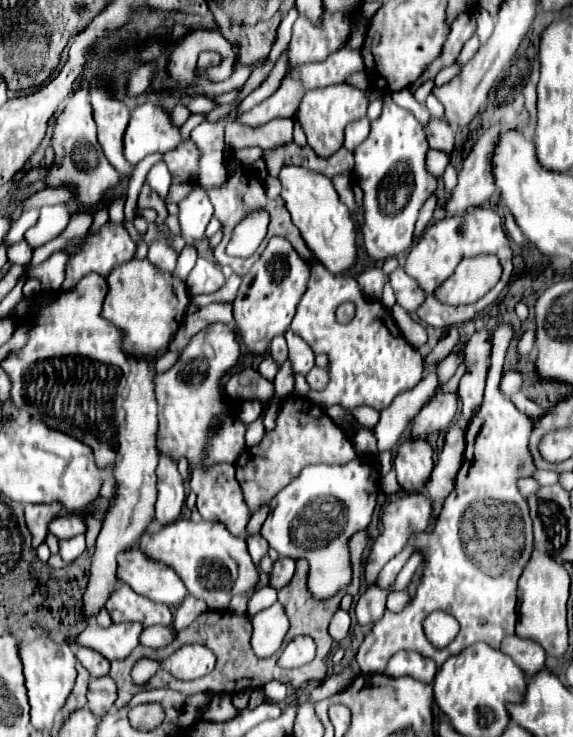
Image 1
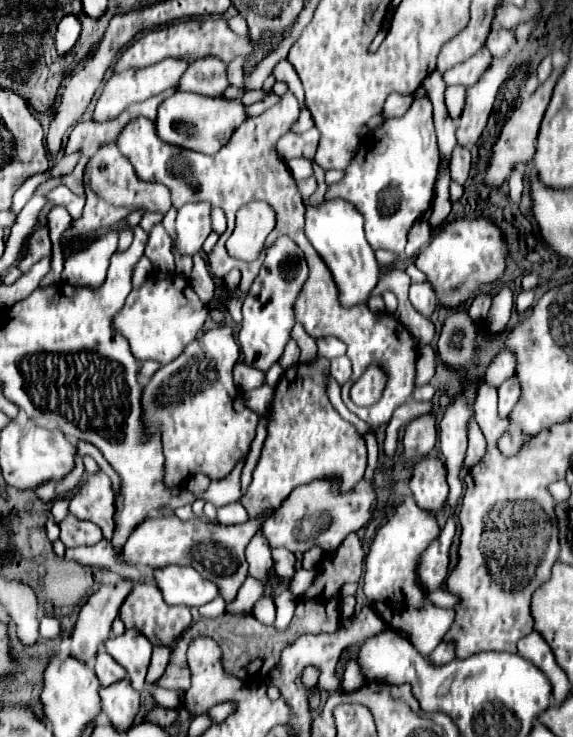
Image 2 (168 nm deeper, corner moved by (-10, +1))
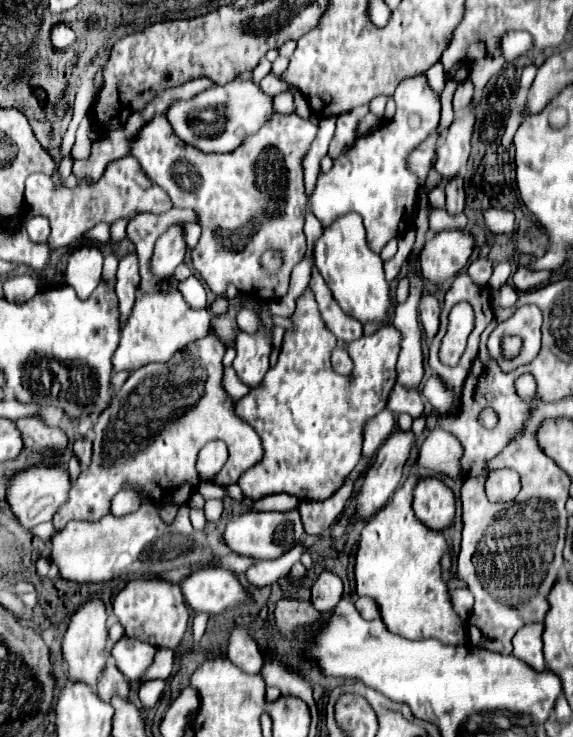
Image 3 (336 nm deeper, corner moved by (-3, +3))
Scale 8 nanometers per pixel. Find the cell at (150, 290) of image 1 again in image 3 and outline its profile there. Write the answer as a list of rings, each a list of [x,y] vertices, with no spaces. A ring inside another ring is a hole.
[[[138,290],[132,314],[122,328],[120,346],[112,358],[114,370],[116,372],[136,370],[136,368],[142,368],[144,364],[164,362],[172,358],[180,348],[188,346],[190,342],[200,340],[200,336],[206,336],[210,330],[210,320],[212,320],[212,314],[208,308],[202,308],[202,310],[190,308],[178,290],[174,292]]]

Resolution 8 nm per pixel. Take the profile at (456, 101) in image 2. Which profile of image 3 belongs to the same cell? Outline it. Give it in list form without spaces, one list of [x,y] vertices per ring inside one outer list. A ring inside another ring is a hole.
[[[468,80],[468,82],[462,82],[462,84],[456,88],[456,92],[454,92],[454,100],[452,100],[454,112],[462,112],[462,110],[472,102],[472,96],[474,96],[474,86],[472,86],[472,82],[470,82],[470,80]]]

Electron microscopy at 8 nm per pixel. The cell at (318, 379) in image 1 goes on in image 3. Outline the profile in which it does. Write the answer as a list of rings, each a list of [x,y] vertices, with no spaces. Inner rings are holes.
[[[336,348],[332,352],[332,368],[334,368],[334,372],[338,372],[342,376],[348,376],[352,372],[354,366],[352,366],[352,360],[344,348]]]

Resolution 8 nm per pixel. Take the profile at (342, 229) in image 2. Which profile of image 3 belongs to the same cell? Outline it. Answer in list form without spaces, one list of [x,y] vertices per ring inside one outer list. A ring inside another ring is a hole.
[[[344,214],[330,226],[324,226],[322,236],[314,244],[314,264],[332,290],[336,302],[348,316],[360,322],[386,318],[386,308],[392,302],[390,286],[384,280],[380,256],[366,244],[366,232],[360,216]]]

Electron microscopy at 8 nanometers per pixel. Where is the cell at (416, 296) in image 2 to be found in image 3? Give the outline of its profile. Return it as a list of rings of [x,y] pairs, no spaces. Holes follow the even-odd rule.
[[[424,294],[420,298],[420,306],[418,306],[418,316],[420,316],[420,322],[424,326],[424,332],[428,336],[428,340],[432,340],[432,336],[438,332],[438,316],[440,316],[440,302],[430,296],[430,294]]]

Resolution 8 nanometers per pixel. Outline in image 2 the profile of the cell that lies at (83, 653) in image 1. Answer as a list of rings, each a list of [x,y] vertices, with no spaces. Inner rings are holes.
[[[105,648],[97,652],[97,662],[95,662],[95,674],[101,682],[101,686],[111,686],[127,676],[127,672],[107,654]]]

